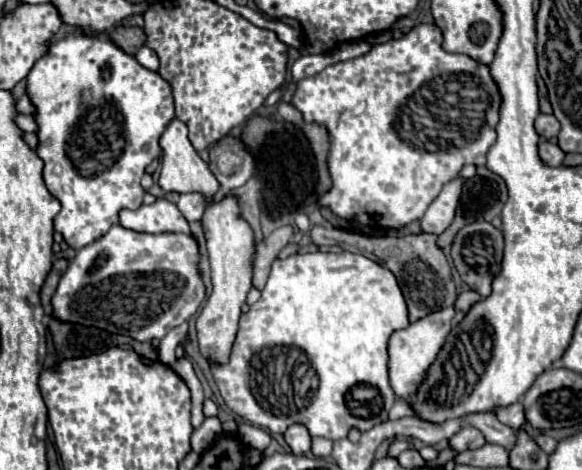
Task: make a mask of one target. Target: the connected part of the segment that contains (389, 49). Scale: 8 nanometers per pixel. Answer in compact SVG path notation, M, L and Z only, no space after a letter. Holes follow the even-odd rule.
M419 24L415 26L409 34L405 34L399 40L389 40L385 44L375 44L371 48L369 54L355 58L355 60L347 60L347 62L337 62L333 66L327 66L323 72L303 78L297 82L297 92L293 94L293 104L297 110L301 110L303 116L309 116L309 122L321 122L327 126L329 130L329 140L331 140L331 150L329 150L329 170L331 170L331 180L333 186L317 196L315 206L317 208L329 208L333 214L345 218L345 220L355 220L359 224L365 226L381 226L381 228L393 228L393 230L401 230L403 226L421 220L421 216L425 214L427 206L437 198L437 194L441 192L443 184L447 184L449 180L457 178L461 168L465 164L475 164L481 166L485 164L487 152L495 142L495 124L499 122L499 106L501 106L501 92L497 88L497 82L493 80L489 66L479 64L477 60L463 56L463 54L449 54L441 48L441 30L435 24ZM409 98L415 98L415 104L419 108L413 108L415 116L415 130L411 130L409 138L407 136L399 136L399 120L397 120L397 110L401 110L401 106L405 106L405 102L409 102Z

